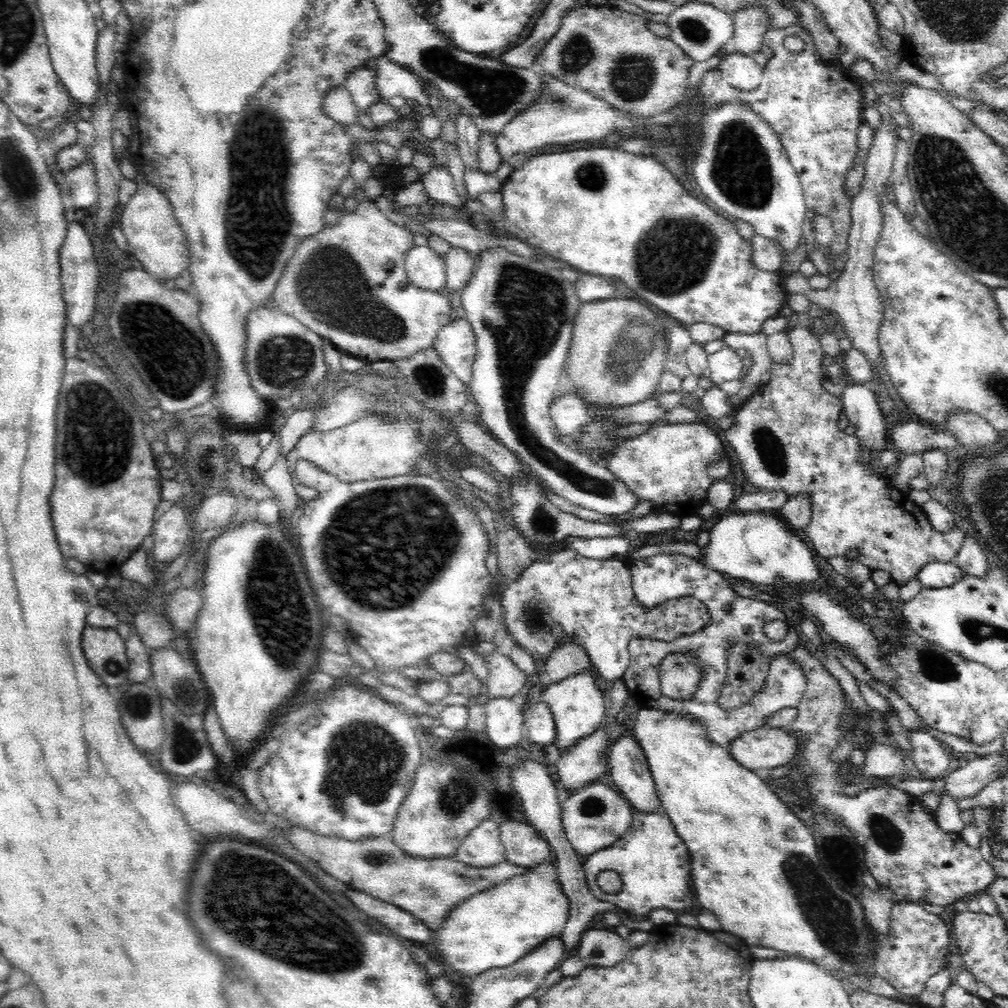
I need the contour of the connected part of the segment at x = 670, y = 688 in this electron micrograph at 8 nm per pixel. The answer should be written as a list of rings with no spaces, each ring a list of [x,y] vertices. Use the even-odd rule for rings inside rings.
[[[668,654],[659,668],[661,693],[670,698],[684,701],[692,698],[699,689],[703,672],[697,664],[697,656],[691,654]]]

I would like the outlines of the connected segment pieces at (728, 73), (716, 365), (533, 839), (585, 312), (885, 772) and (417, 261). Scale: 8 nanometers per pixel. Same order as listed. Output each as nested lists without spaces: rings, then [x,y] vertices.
[[[738,53],[726,55],[718,69],[730,86],[743,91],[744,94],[760,86],[764,76],[763,69],[750,55]]]
[[[724,346],[722,350],[707,356],[709,363],[710,379],[714,385],[726,381],[741,380],[745,373],[742,371],[742,358],[736,354],[736,350]]]
[[[502,822],[501,842],[506,850],[506,861],[518,866],[535,867],[548,861],[550,846],[532,826],[522,822]]]
[[[628,298],[601,299],[580,306],[574,323],[572,346],[568,351],[564,371],[580,398],[598,410],[622,408],[638,401],[648,400],[659,392],[659,382],[665,372],[668,342],[667,330],[657,321],[656,314],[645,306]]]
[[[876,744],[868,749],[863,762],[863,774],[866,777],[903,780],[905,765],[902,759],[904,752],[897,747]]]
[[[414,245],[405,258],[409,282],[422,290],[444,292],[446,287],[445,260],[427,246]]]

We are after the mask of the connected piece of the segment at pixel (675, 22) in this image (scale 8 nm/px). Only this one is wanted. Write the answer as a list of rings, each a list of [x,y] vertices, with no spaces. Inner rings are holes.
[[[690,1],[676,8],[669,14],[667,26],[670,28],[668,38],[695,61],[712,59],[714,54],[724,48],[734,34],[734,23],[730,13],[726,13],[706,2]]]

